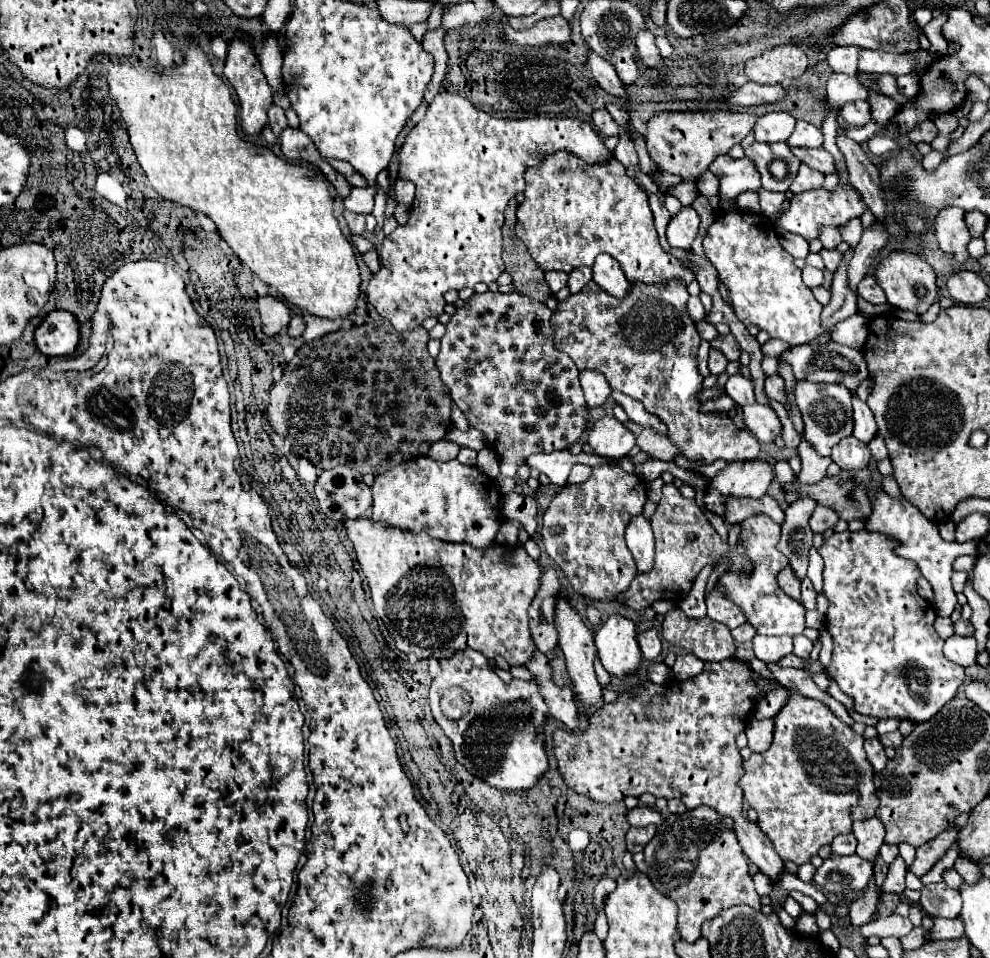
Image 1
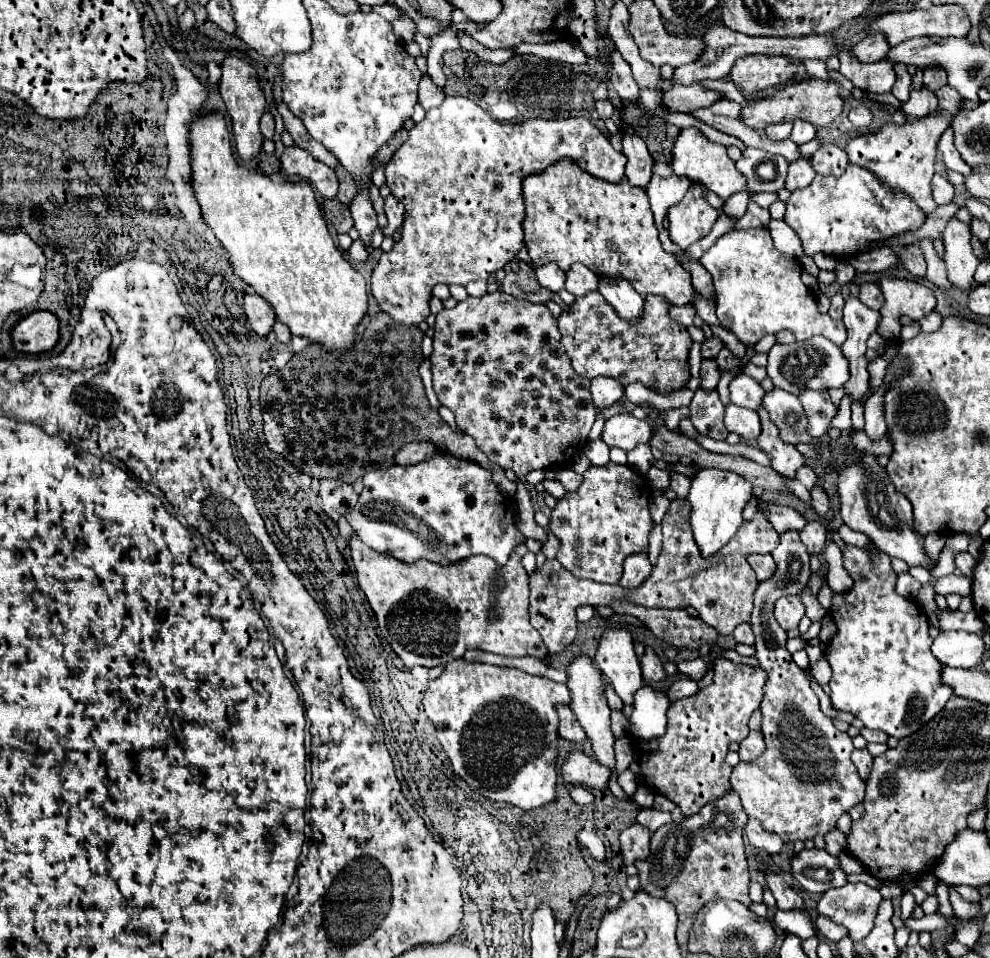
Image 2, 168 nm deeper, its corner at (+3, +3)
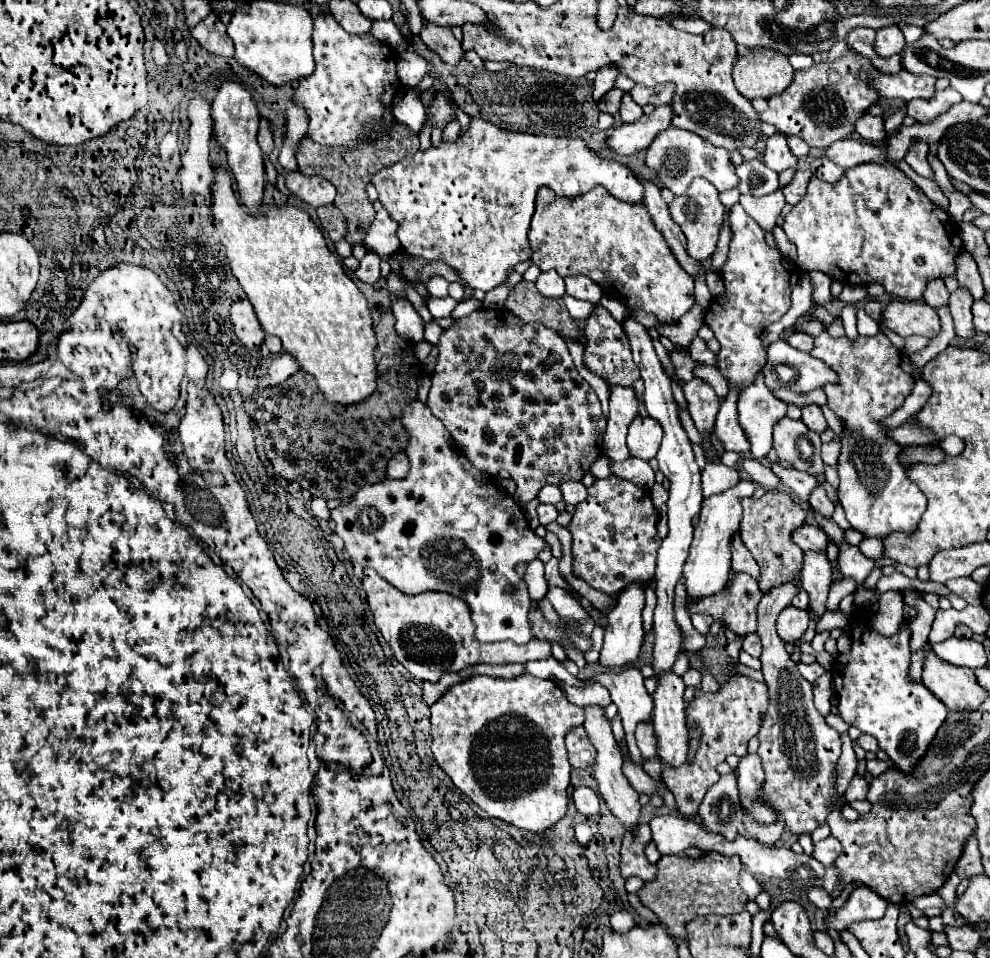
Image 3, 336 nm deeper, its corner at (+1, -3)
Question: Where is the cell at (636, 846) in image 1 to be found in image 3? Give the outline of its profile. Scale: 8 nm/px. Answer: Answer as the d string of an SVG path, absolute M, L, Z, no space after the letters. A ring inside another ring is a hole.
M638 825L636 827L636 835L628 833L624 835L622 841L622 861L620 861L620 871L622 877L640 877L642 881L650 881L656 875L656 865L648 863L646 855L644 855L644 847L650 841L650 827L648 825Z

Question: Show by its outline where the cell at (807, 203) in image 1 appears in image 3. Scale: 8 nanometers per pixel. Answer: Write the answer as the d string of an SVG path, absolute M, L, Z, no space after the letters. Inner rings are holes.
M862 163L852 167L838 183L826 183L812 177L808 193L784 217L782 229L798 249L798 267L806 271L822 271L848 285L866 287L880 283L886 293L904 301L918 301L930 279L954 277L956 257L964 251L958 223L944 209L934 205L900 169L882 167L880 163Z

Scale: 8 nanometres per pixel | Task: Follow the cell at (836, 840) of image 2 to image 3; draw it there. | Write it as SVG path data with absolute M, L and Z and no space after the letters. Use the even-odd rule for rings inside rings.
M830 835L830 837L826 837L826 839L822 839L820 843L814 845L812 857L818 859L822 865L832 865L834 859L840 855L840 851L842 851L842 845L838 843L836 837Z

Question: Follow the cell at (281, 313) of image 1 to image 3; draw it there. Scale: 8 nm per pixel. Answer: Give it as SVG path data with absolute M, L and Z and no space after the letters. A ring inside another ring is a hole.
M238 299L236 303L232 303L230 321L232 321L232 329L234 329L236 337L238 337L238 341L246 349L258 349L262 345L264 331L260 327L248 299Z

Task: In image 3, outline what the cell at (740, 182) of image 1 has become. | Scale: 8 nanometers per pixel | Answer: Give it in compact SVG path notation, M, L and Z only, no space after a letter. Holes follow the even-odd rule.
M668 127L656 135L656 139L646 149L646 165L656 173L658 185L670 189L674 195L684 195L694 177L708 179L718 191L734 189L740 183L734 165L730 161L730 153L726 149L714 147L696 133L682 131L678 127Z

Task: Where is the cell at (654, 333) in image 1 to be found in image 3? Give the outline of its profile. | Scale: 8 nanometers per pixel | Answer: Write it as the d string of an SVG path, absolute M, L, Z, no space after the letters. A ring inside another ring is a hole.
M596 305L596 311L592 317L586 319L584 327L584 363L590 371L594 371L598 377L608 379L608 383L622 385L622 387L632 387L636 379L640 379L638 367L634 367L632 355L630 355L630 345L626 343L626 335L620 327L618 321L612 319L612 315Z

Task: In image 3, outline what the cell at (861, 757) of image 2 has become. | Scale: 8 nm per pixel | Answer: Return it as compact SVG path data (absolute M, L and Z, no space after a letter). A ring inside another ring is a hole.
M854 775L852 783L850 783L848 789L846 789L846 803L858 801L858 799L866 799L866 793L868 793L868 783L866 783L866 779Z

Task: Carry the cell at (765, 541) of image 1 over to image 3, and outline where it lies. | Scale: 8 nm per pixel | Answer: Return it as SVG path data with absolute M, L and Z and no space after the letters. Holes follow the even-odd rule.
M786 607L778 617L778 635L782 637L784 643L794 643L808 629L808 621L810 621L808 611Z

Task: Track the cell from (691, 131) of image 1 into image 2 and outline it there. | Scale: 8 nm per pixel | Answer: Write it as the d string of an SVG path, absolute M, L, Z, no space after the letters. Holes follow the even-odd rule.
M812 79L812 81L792 85L792 87L784 87L774 97L762 99L762 101L758 101L754 105L750 103L748 107L744 107L740 111L740 119L744 121L744 125L748 125L752 129L764 129L766 125L780 123L780 121L794 121L794 119L808 121L808 123L812 123L816 127L826 127L840 113L842 113L842 97L838 95L836 83L826 83L826 81Z

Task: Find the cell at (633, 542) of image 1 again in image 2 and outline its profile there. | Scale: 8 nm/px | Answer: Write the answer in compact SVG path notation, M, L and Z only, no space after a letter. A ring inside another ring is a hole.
M648 551L644 553L632 553L632 557L626 557L624 561L624 575L620 579L622 587L638 587L642 585L644 577L648 577L652 571L650 559L648 559Z

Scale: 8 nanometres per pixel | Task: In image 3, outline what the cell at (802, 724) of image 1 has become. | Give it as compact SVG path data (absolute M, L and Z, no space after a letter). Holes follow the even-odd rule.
M798 577L786 585L774 587L768 595L762 595L758 605L758 635L762 639L762 673L768 685L768 711L762 721L760 749L766 781L760 797L768 801L786 827L794 833L812 833L818 825L826 823L830 813L828 801L836 797L836 763L840 757L842 741L838 731L826 725L812 701L812 685L800 675L784 649L784 641L776 633L776 619L780 611L790 605L790 599L798 591Z

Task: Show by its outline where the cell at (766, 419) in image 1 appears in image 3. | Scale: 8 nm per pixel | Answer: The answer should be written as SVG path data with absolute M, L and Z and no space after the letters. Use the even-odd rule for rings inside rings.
M729 391L728 395L720 405L718 417L716 417L716 429L714 435L722 443L724 451L736 451L736 453L748 453L750 443L744 437L744 431L738 423L738 411L736 411L736 402L739 392Z

